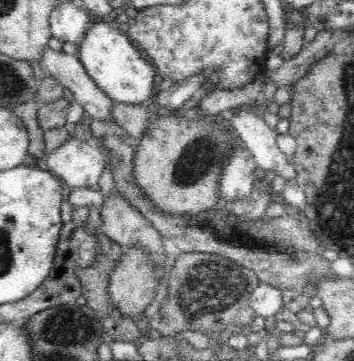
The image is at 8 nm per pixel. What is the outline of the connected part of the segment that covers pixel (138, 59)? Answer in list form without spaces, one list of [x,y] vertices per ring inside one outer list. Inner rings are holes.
[[[97,19],[97,22],[91,23],[84,38],[79,42],[76,55],[91,79],[113,101],[126,104],[152,102],[155,96],[152,93],[156,76],[155,66],[132,45],[127,33],[121,31],[115,23],[105,19]]]

